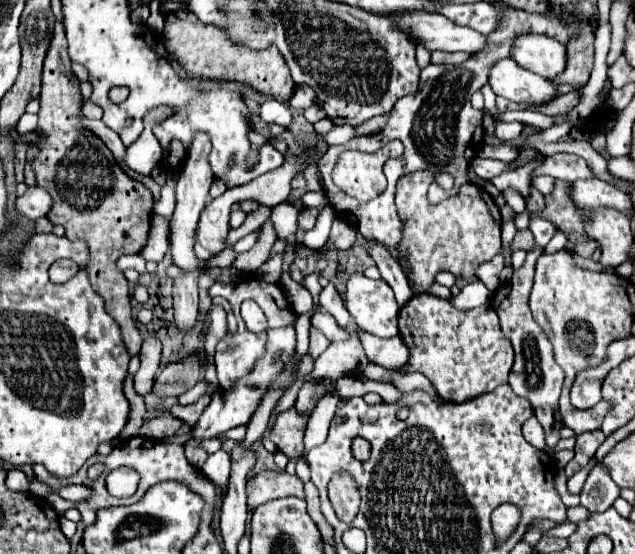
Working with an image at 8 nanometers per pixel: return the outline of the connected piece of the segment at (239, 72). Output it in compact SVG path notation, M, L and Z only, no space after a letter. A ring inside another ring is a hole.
M186 6L166 14L162 36L168 52L176 54L178 62L184 66L188 76L202 84L230 80L248 84L258 92L280 98L284 102L288 102L292 96L294 82L290 70L286 68L286 60L282 60L282 54L274 46L268 46L266 50L252 50L244 44L232 44L230 36L222 28L218 28L216 24L200 22Z

